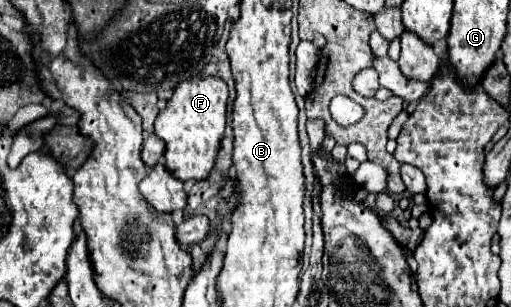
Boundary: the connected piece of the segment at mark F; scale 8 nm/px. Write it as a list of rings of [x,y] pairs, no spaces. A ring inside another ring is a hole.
[[[194,78],[176,86],[166,110],[158,114],[154,124],[156,136],[166,142],[166,168],[174,174],[174,178],[186,182],[206,180],[210,176],[226,130],[226,100],[228,88],[220,78]]]

